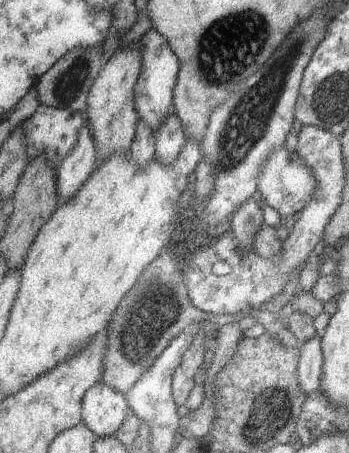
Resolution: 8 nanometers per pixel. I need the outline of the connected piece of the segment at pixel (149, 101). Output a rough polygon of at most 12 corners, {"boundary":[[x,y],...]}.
{"boundary":[[154,28],[137,46],[138,120],[156,134],[175,114],[179,60]]}

